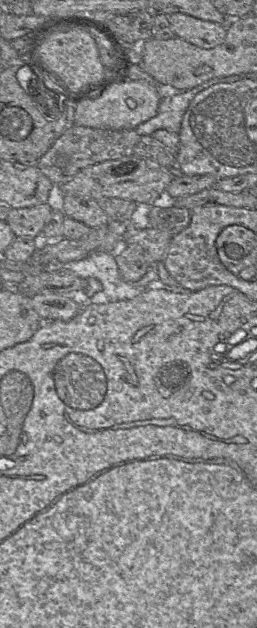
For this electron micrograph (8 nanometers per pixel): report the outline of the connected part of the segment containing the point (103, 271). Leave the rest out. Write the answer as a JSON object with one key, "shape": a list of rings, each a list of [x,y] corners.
{"shape":[[[95,251],[82,260],[64,263],[67,269],[82,279],[93,277],[102,284],[108,302],[129,300],[143,289],[125,282],[118,270],[115,252]]]}

